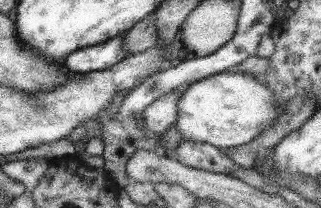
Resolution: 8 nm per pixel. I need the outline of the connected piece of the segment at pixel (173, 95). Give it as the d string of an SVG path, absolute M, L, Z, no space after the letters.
M176 87L168 93L157 97L142 111L140 127L146 135L161 135L176 120L178 114L178 100L184 94L186 87Z

